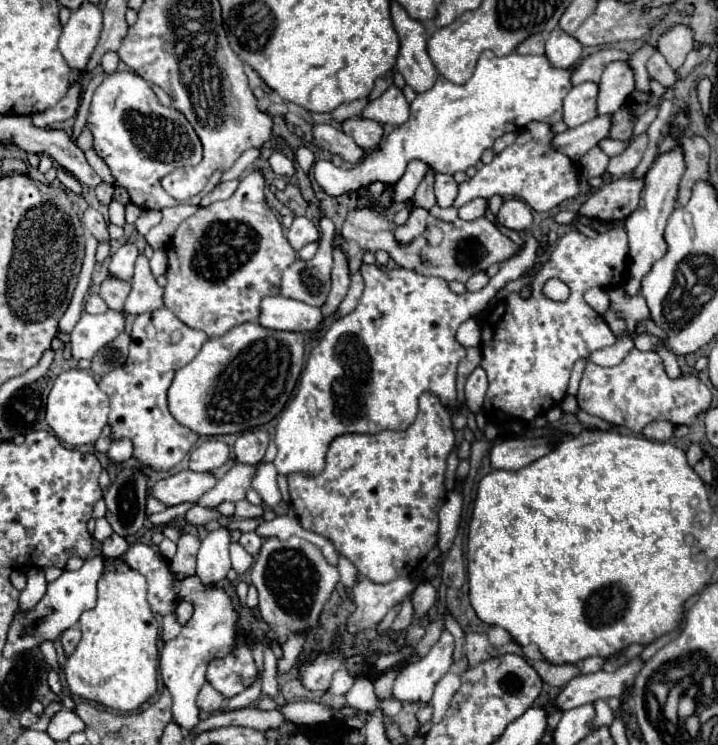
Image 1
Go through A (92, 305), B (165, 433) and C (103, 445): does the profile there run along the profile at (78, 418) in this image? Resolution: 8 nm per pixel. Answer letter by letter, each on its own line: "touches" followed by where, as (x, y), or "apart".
A: apart
B: touches (108, 399)
C: touches (100, 434)

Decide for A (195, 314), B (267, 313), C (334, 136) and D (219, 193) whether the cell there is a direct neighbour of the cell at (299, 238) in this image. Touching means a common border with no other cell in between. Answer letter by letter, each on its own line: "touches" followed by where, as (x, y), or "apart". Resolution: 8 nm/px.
A: touches (288, 241)
B: apart
C: apart
D: apart

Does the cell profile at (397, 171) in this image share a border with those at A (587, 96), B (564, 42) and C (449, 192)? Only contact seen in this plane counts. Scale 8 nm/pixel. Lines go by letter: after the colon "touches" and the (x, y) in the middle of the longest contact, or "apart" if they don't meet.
A: touches (562, 102)
B: touches (556, 65)
C: touches (444, 173)

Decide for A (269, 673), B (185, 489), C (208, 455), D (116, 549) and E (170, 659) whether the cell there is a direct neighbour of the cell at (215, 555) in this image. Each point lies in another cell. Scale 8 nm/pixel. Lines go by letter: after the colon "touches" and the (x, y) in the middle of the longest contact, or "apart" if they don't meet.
A: apart
B: apart
C: apart
D: apart
E: touches (202, 581)

